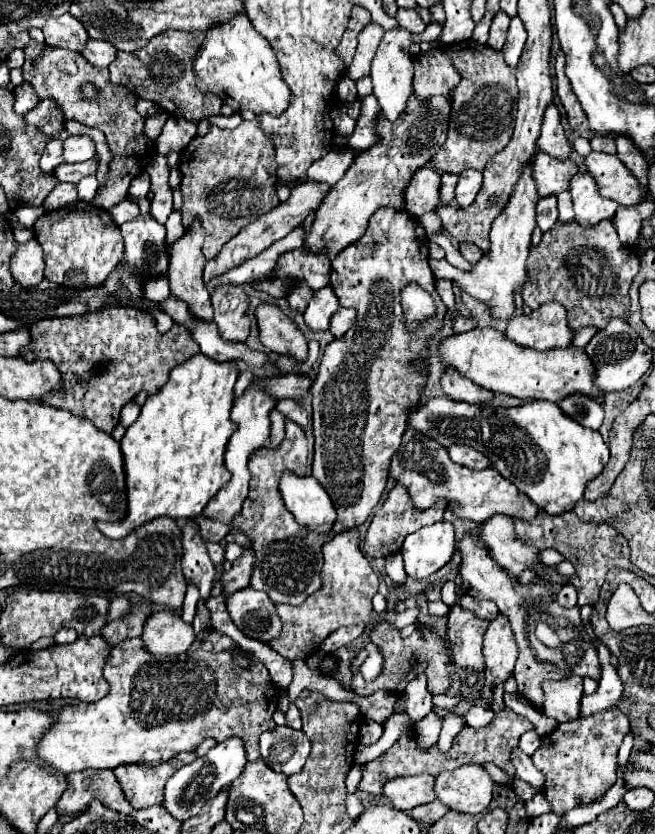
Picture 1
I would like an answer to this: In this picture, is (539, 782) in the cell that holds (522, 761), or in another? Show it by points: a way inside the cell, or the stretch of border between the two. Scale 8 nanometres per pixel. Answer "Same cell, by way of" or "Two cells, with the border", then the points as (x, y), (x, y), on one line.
Same cell, by way of (531, 771)

